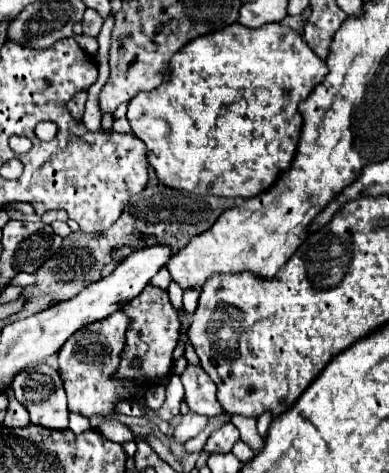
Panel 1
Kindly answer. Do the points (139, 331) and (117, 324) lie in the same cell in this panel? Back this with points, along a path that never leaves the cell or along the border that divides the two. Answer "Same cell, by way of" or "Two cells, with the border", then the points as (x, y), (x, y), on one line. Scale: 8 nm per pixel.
Two cells, with the border (121, 311), (132, 319), (132, 323), (127, 331), (126, 345), (121, 355), (121, 362), (116, 376), (119, 379), (137, 379), (150, 384)

